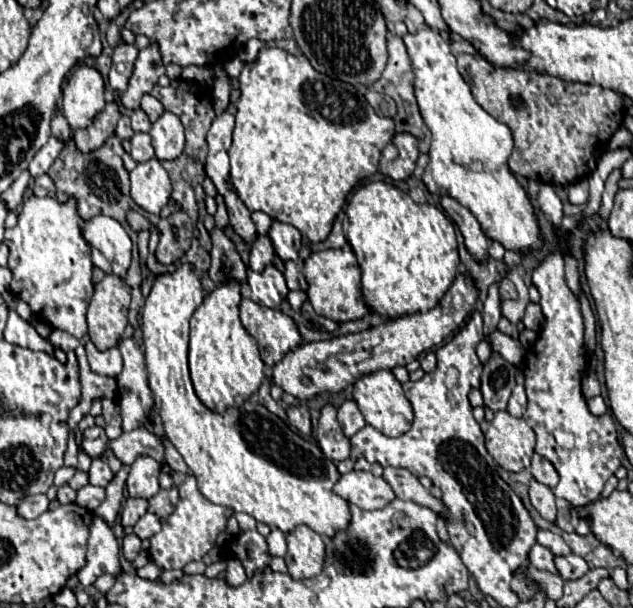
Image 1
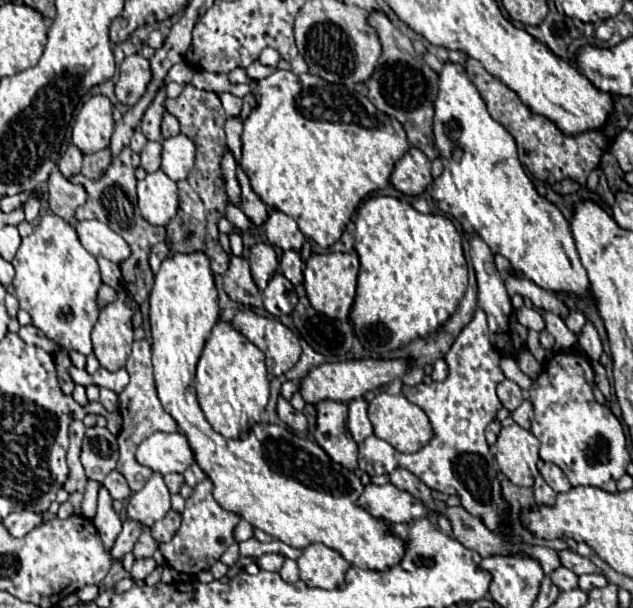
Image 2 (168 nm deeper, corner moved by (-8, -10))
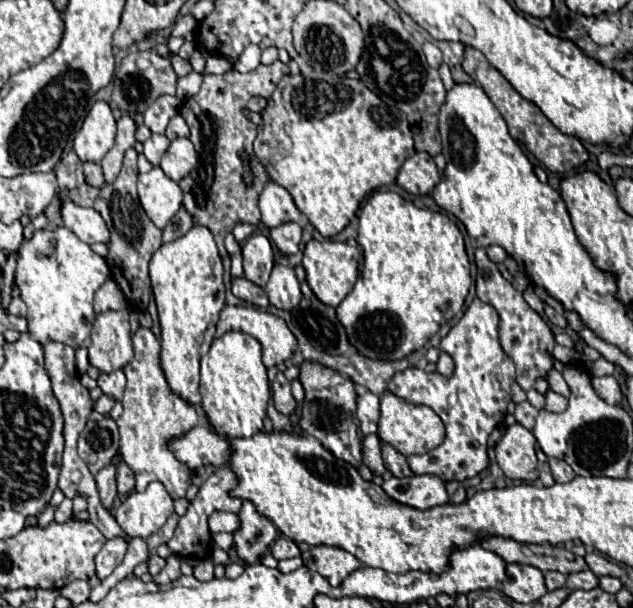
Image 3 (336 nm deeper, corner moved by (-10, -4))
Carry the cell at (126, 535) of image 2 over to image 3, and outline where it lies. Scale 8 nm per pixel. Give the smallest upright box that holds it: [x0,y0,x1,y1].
[94,538,128,580]

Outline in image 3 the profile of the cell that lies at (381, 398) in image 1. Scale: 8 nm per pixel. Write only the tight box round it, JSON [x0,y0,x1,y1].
[378,392,444,454]

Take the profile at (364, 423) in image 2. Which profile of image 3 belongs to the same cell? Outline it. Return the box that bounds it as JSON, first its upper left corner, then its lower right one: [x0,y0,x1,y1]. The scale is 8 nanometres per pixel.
[356,386,380,436]

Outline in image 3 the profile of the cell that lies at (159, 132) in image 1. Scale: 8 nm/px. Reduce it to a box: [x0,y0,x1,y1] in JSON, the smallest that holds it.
[160,138,198,182]

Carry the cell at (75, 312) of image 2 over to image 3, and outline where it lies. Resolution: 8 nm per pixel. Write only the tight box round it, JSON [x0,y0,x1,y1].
[16,226,110,348]

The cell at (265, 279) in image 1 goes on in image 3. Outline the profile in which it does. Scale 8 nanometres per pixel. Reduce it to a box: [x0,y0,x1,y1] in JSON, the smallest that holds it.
[264,264,302,310]

